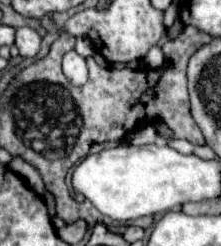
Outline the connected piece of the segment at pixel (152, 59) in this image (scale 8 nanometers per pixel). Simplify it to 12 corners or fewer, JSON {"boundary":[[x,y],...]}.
{"boundary":[[151,47],[143,63],[147,69],[159,69],[165,63],[161,47]]}

